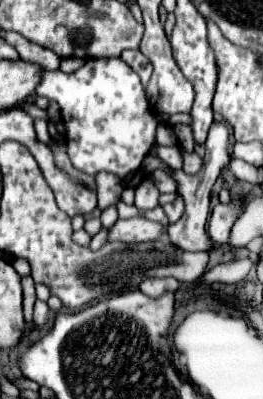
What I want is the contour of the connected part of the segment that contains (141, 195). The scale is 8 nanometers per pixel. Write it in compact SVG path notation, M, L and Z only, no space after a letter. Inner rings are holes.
M147 176L135 188L135 206L137 208L155 208L157 204L159 204L159 190L153 184L151 176Z

